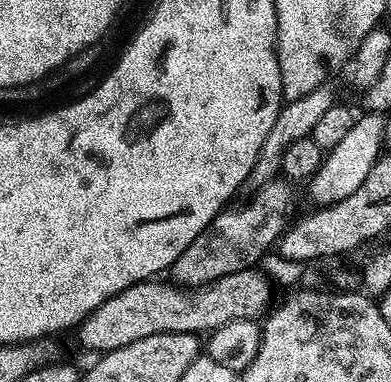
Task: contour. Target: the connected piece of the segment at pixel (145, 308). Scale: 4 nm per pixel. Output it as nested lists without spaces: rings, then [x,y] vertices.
[[[245,269],[238,273],[230,273],[226,277],[215,279],[213,283],[208,283],[205,287],[181,287],[172,281],[167,281],[168,283],[156,282],[160,281],[136,283],[132,287],[125,289],[122,293],[110,297],[107,303],[94,308],[78,324],[81,345],[88,351],[103,353],[138,341],[142,337],[148,337],[154,333],[162,333],[163,331],[211,333],[216,328],[224,325],[224,323],[234,321],[235,318],[255,320],[261,313],[267,312],[270,304],[273,302],[272,290],[274,290],[274,284],[264,274],[263,270],[260,269]]]

